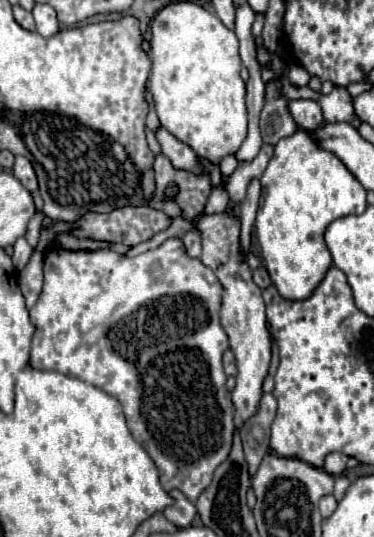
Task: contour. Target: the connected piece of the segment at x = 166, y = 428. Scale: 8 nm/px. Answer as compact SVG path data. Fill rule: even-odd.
M168 239L158 249L146 251L136 257L118 255L108 249L98 251L64 251L58 247L52 247L44 255L44 287L40 293L38 303L30 309L30 319L36 327L34 339L32 339L32 353L30 353L30 365L40 371L58 371L62 375L72 375L84 383L92 383L94 387L106 391L108 395L116 397L126 415L126 423L134 439L146 449L146 453L152 457L160 471L160 483L166 491L180 489L190 501L196 501L206 487L210 485L216 467L228 457L232 447L232 433L234 433L234 405L230 399L230 391L226 389L226 373L222 371L222 353L228 349L228 337L220 325L218 309L220 309L220 281L216 279L214 271L202 265L200 259L192 259L184 253L184 245L180 239Z

